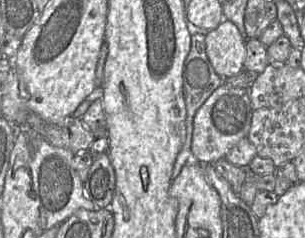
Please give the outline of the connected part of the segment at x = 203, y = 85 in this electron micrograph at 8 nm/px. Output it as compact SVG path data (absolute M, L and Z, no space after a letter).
M190 25L191 47L184 61L182 79L186 103L186 138L174 163L171 179L174 181L183 166L192 160L191 143L194 116L208 97L223 83L206 53L206 31Z

